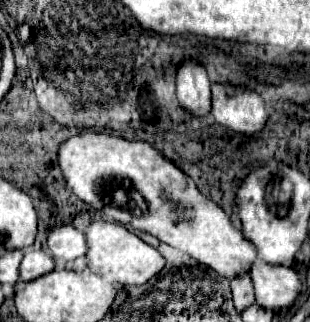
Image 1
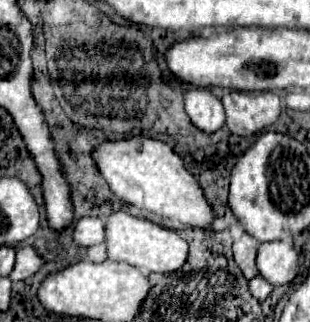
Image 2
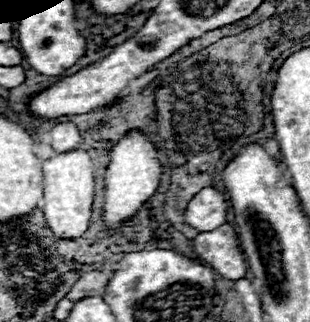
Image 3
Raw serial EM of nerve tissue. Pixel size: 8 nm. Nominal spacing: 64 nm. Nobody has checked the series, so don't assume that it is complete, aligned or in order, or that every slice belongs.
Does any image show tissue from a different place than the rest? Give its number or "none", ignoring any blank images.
none

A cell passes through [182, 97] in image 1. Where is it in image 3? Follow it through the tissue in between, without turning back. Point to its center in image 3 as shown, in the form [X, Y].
[206, 211]

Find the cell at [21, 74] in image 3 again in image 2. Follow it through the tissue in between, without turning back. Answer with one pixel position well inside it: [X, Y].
[29, 261]

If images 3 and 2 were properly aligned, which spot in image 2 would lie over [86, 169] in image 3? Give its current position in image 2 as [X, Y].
[133, 220]

